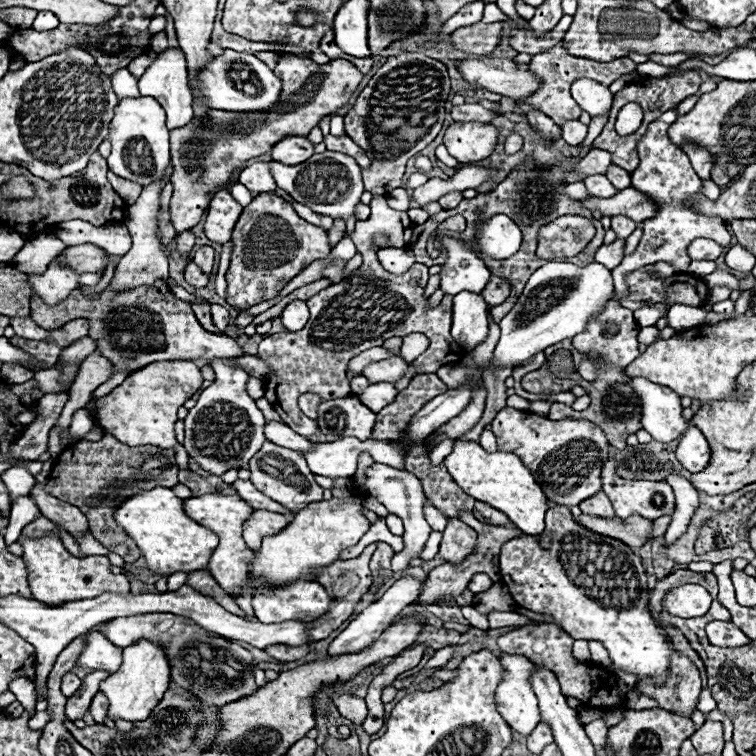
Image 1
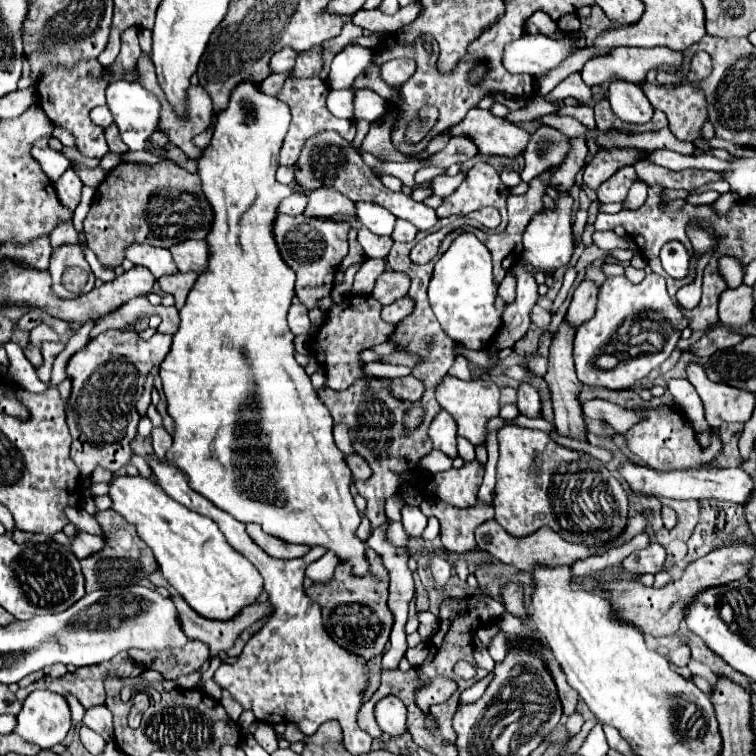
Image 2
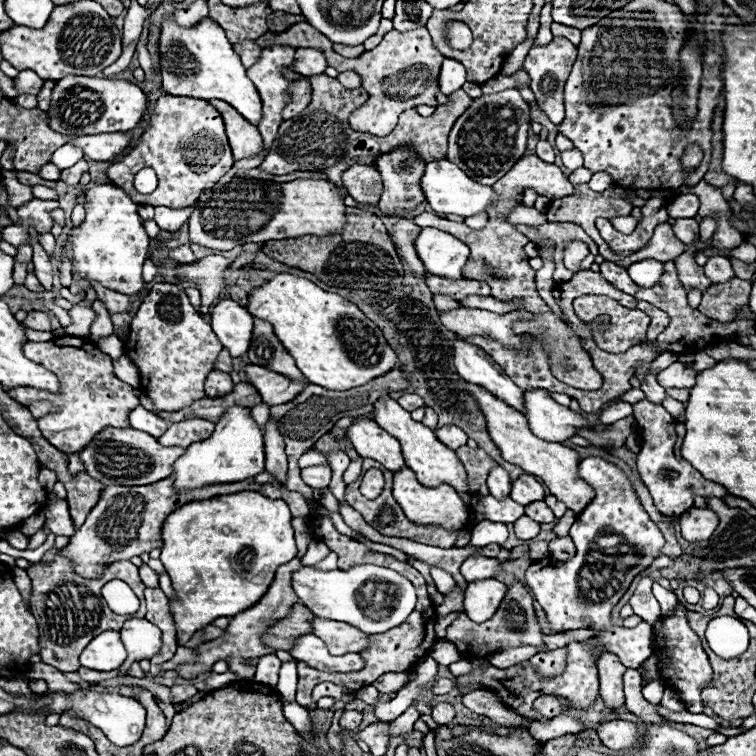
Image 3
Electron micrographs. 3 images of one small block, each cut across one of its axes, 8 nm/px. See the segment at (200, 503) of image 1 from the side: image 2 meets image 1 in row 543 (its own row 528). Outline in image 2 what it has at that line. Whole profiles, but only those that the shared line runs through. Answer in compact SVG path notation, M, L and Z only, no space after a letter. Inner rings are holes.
M154 456L148 458L148 464L152 468L152 476L168 496L188 510L212 518L226 542L256 566L264 578L264 592L268 592L268 600L274 608L268 614L266 624L246 642L238 662L220 664L214 672L214 682L228 690L244 710L252 710L256 720L268 724L296 722L304 734L314 734L326 720L338 720L346 750L352 754L370 752L372 738L356 724L362 692L366 690L366 666L328 636L322 624L320 606L312 602L302 588L306 566L320 558L326 548L310 548L310 552L300 560L278 560L254 544L242 522L234 520L234 516L222 512L220 508L214 508L214 504L210 504L204 496L198 496L180 468L174 468L170 462L160 462Z

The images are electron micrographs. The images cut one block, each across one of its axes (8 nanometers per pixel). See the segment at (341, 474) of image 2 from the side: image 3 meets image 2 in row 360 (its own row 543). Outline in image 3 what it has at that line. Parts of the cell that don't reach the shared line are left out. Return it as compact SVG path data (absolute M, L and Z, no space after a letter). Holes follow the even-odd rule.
M246 490L238 494L226 494L222 498L208 498L198 502L188 502L162 522L162 564L170 574L172 588L176 598L168 604L168 610L174 618L178 630L178 642L186 644L190 636L214 622L216 618L232 618L256 602L266 594L270 584L274 582L276 570L282 564L288 564L296 558L298 548L294 540L294 530L290 524L290 510L288 504L282 500L270 500L260 492Z

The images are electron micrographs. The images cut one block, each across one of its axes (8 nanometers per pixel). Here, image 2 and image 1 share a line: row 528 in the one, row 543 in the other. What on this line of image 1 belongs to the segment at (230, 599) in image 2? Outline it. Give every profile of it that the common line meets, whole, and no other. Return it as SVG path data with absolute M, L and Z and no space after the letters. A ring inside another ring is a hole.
M154 488L138 496L128 498L116 510L116 522L130 534L130 538L142 550L142 556L148 562L148 568L154 574L172 574L172 572L190 572L206 570L212 552L218 548L218 536L194 522L184 512L184 500L178 498L172 488Z

